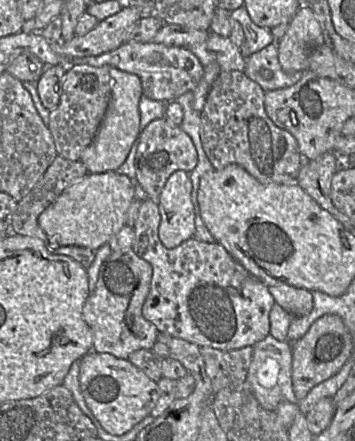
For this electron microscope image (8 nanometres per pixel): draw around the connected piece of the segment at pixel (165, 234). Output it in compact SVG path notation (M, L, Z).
M178 170L168 178L158 197L161 215L158 235L168 249L194 237L196 209L191 194L190 172Z

